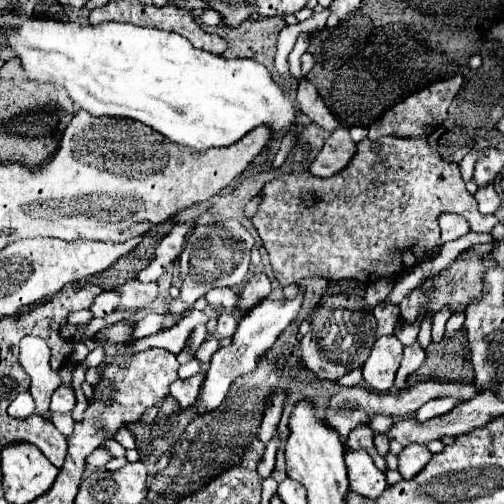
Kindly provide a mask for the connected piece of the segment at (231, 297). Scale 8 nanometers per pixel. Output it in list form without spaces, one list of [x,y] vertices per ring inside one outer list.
[[[212,288],[210,292],[204,294],[208,306],[212,306],[214,310],[222,310],[222,308],[232,308],[238,302],[238,294],[232,288]]]

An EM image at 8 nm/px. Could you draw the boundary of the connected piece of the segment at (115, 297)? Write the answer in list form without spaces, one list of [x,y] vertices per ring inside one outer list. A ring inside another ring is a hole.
[[[106,290],[106,292],[102,292],[96,300],[94,300],[94,304],[92,304],[92,314],[96,316],[96,318],[104,318],[104,316],[108,316],[110,312],[114,312],[114,308],[118,306],[118,302],[120,302],[120,294],[116,292],[116,290]]]

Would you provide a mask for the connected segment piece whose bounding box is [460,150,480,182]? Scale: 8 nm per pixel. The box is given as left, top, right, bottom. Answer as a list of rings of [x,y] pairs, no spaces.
[[[474,150],[470,154],[466,154],[460,162],[460,174],[462,174],[462,180],[468,182],[472,178],[472,170],[474,170],[474,160],[478,160],[478,152],[480,150]]]

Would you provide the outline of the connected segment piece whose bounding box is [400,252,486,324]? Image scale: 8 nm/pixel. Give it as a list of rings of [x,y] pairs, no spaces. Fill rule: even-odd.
[[[464,252],[462,258],[456,258],[452,264],[448,264],[444,270],[440,270],[438,274],[430,276],[432,278],[432,286],[428,290],[422,290],[424,282],[422,280],[412,292],[410,296],[406,296],[402,302],[400,302],[400,316],[404,322],[408,324],[414,324],[416,318],[420,316],[422,312],[422,306],[428,304],[422,312],[422,316],[426,318],[428,314],[436,314],[440,312],[444,306],[450,308],[452,314],[456,312],[466,312],[466,308],[472,304],[472,300],[480,300],[482,298],[482,290],[484,290],[484,264],[482,264],[484,256],[482,254],[474,254],[474,252]]]

